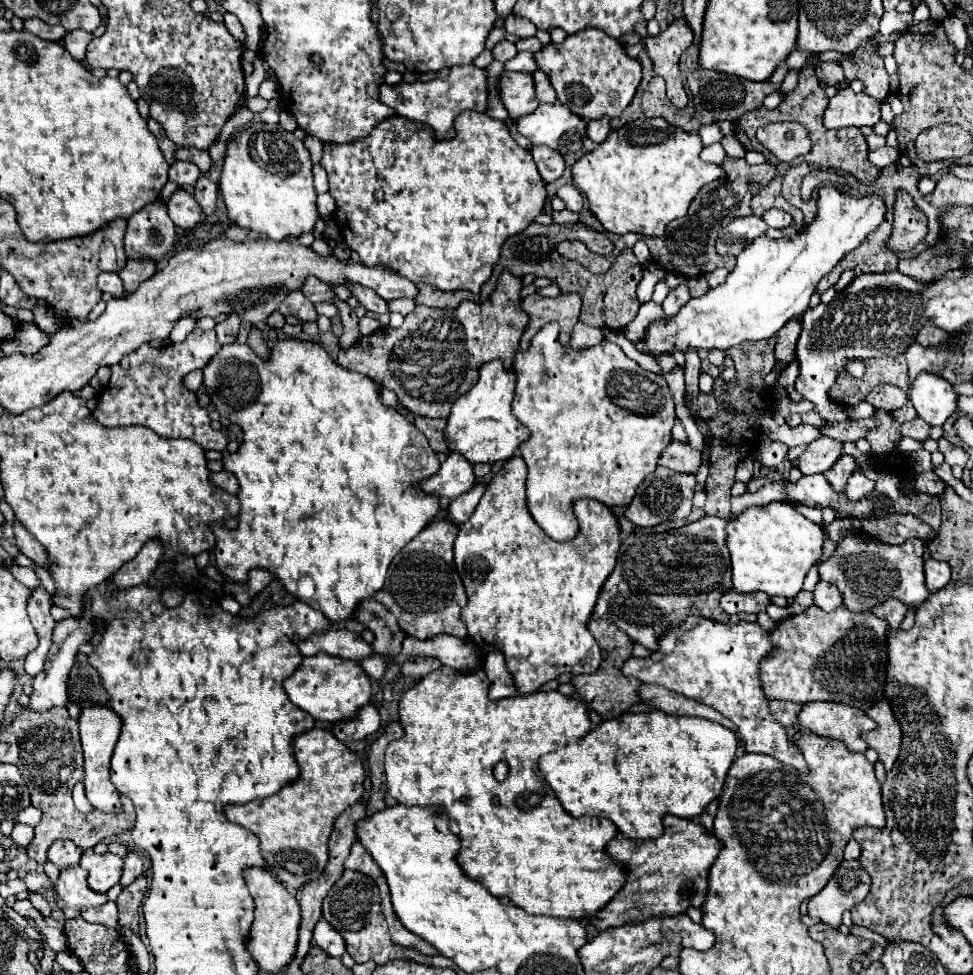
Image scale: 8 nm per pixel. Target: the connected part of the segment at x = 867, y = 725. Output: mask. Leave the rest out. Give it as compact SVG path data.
M839 702L805 704L799 714L799 726L805 732L841 740L853 752L865 752L869 746L861 734L877 728L877 724L863 710Z

